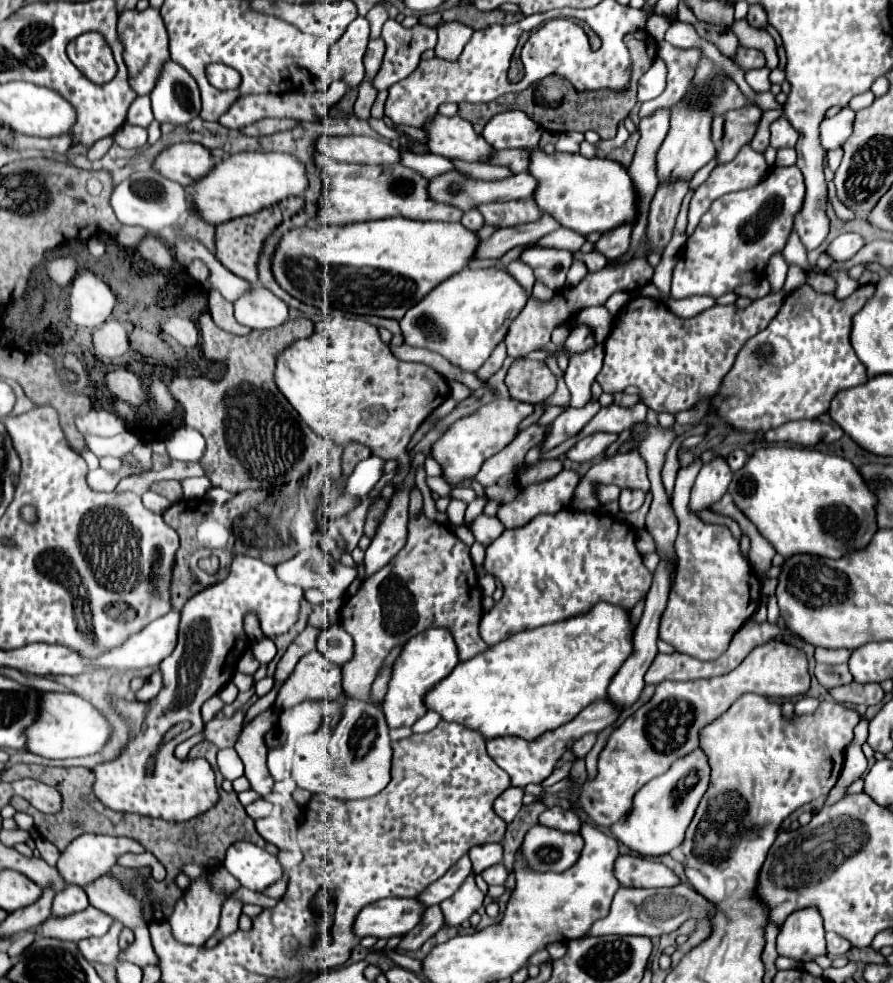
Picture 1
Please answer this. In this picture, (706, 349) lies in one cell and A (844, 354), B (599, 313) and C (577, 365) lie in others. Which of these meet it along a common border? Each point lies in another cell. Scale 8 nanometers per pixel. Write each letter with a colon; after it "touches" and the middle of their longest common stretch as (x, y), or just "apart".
A: touches (750, 338)
B: touches (608, 330)
C: touches (602, 361)

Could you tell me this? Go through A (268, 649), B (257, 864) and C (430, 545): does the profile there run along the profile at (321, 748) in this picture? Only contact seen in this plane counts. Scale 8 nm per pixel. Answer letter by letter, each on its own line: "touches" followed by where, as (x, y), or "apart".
A: apart
B: apart
C: touches (359, 699)

